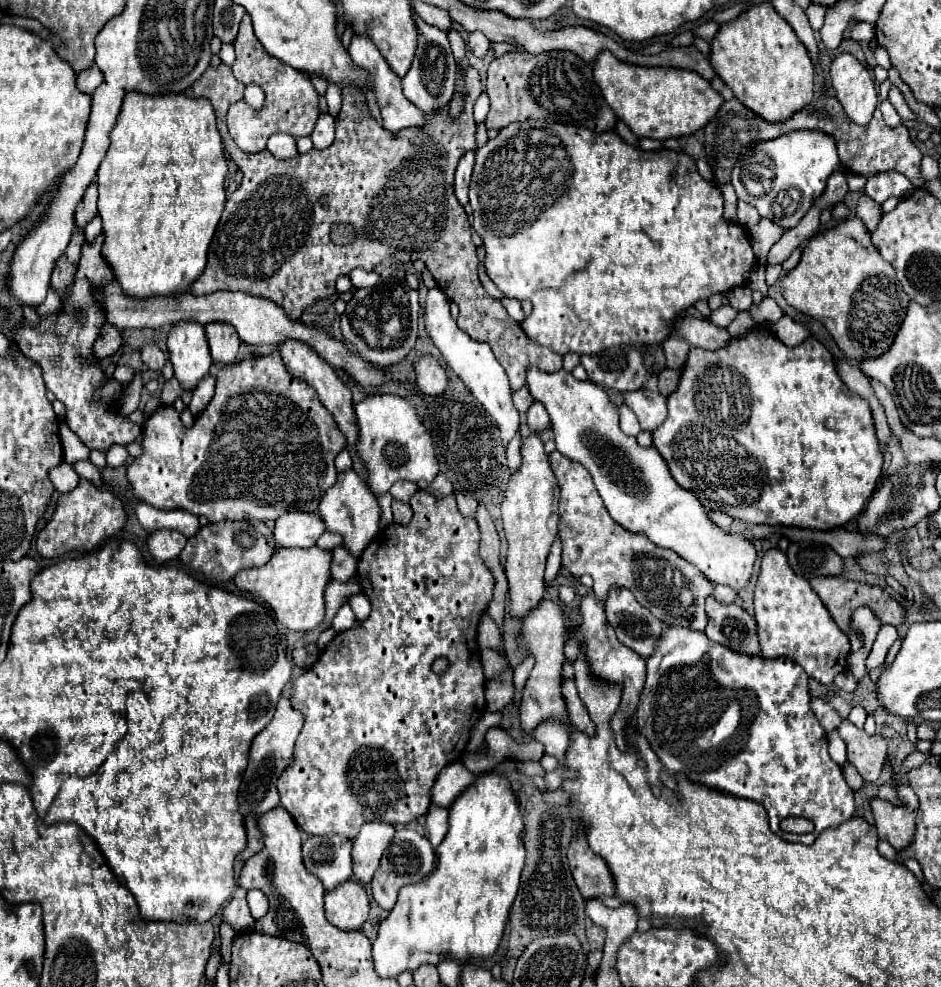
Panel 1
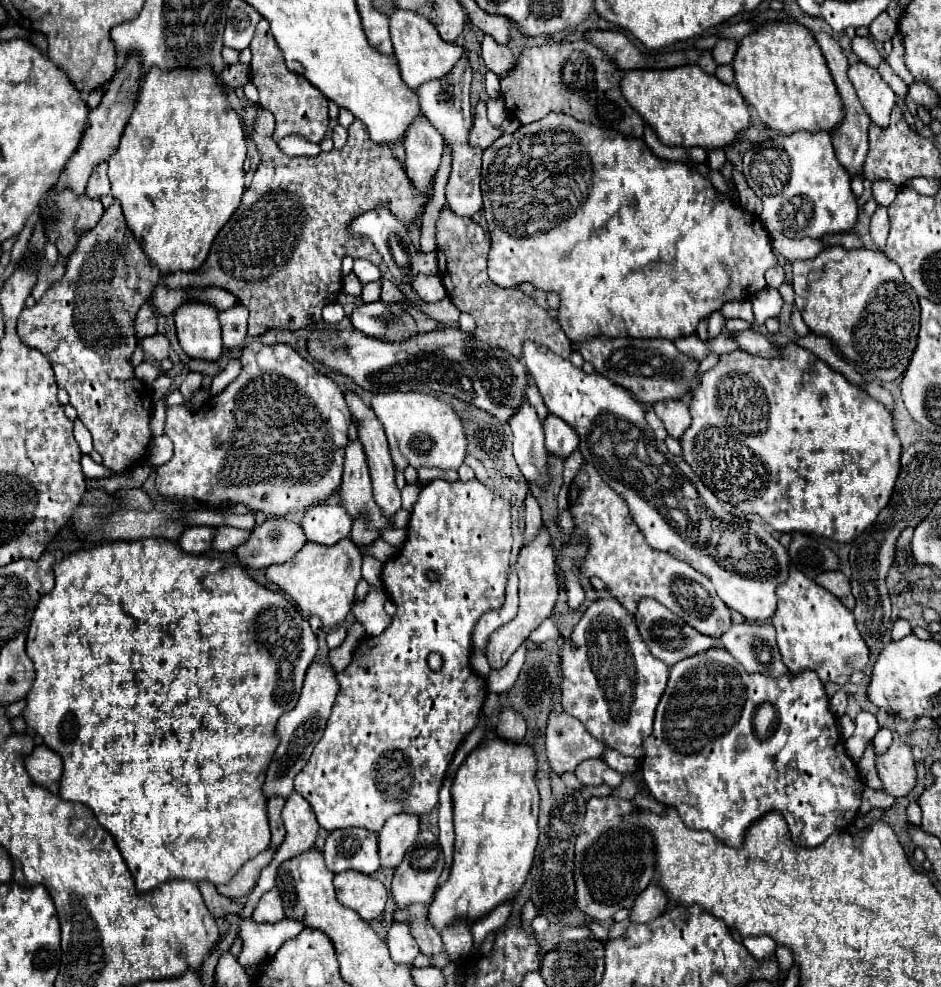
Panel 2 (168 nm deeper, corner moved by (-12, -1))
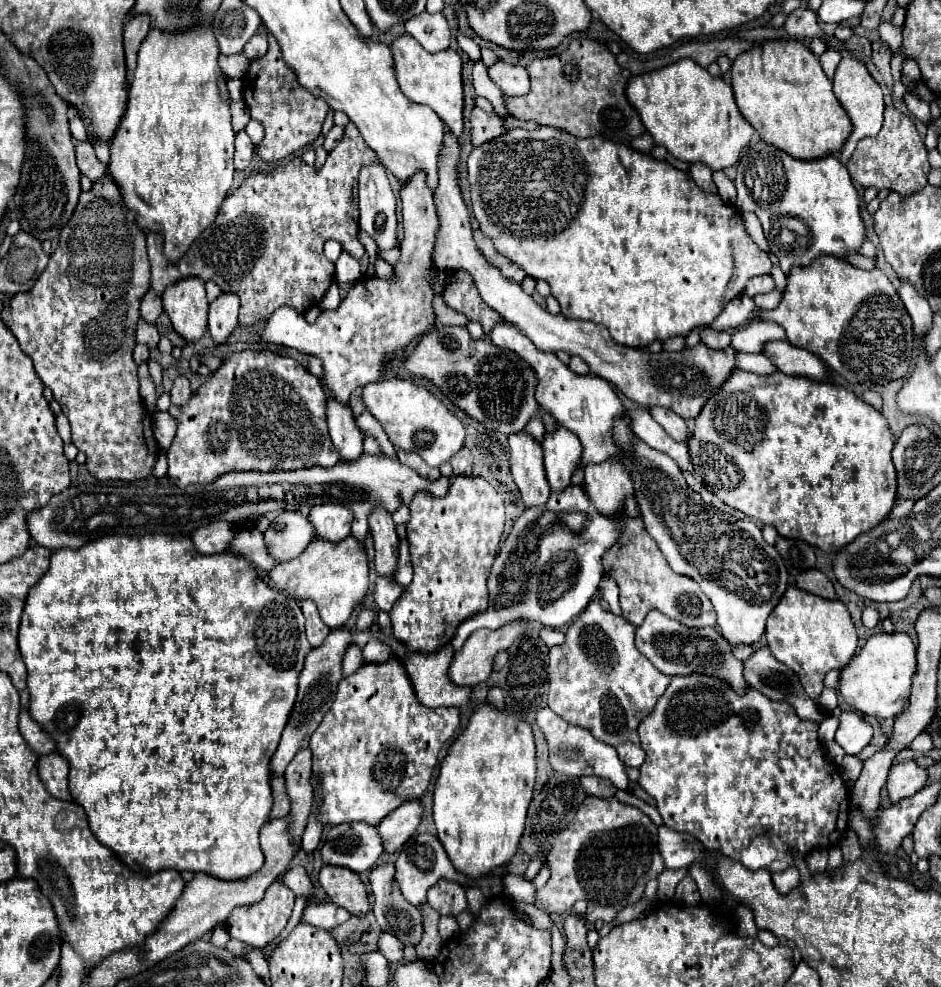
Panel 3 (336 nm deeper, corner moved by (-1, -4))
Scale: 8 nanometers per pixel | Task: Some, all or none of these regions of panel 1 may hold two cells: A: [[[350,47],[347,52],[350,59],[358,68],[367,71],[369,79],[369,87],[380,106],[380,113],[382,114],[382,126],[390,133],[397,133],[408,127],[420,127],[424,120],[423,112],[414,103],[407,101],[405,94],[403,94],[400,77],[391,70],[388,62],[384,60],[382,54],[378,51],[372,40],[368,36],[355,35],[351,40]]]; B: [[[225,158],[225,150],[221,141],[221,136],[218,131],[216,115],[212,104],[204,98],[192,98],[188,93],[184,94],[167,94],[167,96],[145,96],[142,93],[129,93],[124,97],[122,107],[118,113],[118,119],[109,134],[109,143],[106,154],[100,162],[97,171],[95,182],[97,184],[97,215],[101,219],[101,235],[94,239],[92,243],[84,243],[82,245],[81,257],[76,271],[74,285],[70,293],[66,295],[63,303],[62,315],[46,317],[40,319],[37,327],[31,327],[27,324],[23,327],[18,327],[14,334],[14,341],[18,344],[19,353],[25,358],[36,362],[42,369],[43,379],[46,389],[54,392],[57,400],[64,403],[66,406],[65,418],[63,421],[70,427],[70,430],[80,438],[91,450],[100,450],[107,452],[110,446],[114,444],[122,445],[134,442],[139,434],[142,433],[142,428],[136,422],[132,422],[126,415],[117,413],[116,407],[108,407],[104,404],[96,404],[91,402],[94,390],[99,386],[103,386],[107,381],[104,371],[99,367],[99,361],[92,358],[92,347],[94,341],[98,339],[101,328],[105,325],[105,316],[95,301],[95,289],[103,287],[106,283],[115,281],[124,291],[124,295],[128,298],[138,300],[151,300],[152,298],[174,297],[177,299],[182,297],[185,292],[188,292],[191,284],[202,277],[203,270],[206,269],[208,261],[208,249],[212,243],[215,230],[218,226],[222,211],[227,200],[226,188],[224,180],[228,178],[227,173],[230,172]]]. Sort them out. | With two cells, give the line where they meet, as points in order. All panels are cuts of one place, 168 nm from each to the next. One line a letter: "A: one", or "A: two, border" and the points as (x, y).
A: one
B: two, border (101, 234), (101, 257), (110, 268), (115, 280)

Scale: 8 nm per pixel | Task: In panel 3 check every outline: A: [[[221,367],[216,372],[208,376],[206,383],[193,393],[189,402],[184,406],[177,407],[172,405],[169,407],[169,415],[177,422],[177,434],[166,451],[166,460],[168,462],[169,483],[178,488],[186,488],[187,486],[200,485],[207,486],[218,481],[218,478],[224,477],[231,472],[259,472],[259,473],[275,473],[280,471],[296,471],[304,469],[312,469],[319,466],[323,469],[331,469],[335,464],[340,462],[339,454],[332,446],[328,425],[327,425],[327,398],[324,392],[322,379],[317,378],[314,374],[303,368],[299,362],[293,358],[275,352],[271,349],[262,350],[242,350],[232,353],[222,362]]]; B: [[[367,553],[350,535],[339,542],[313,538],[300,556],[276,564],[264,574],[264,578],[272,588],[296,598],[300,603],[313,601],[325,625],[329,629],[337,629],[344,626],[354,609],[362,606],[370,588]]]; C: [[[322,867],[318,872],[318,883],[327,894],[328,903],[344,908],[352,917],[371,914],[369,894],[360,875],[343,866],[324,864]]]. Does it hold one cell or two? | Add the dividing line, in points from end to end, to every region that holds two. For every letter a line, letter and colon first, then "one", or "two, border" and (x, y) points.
A: one
B: one
C: one

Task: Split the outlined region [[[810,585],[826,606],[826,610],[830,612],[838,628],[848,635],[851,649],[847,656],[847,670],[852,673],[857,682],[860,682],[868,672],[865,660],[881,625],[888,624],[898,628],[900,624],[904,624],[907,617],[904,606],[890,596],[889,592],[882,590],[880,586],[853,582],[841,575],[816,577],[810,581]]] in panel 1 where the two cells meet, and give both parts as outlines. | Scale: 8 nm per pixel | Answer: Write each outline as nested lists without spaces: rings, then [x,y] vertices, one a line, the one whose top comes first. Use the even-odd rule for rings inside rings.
[[[820,576],[810,581],[811,588],[818,594],[820,600],[822,600],[826,610],[830,612],[832,619],[838,625],[838,628],[849,635],[852,631],[853,621],[852,613],[857,608],[867,606],[871,612],[879,619],[883,625],[888,624],[898,628],[900,624],[906,622],[906,610],[904,606],[895,600],[889,592],[882,590],[880,586],[871,586],[870,584],[864,584],[864,582],[853,582],[847,580],[843,576]]]
[[[867,606],[857,608],[852,613],[852,621],[852,631],[848,635],[851,649],[847,656],[847,670],[860,682],[868,672],[865,660],[882,623]]]

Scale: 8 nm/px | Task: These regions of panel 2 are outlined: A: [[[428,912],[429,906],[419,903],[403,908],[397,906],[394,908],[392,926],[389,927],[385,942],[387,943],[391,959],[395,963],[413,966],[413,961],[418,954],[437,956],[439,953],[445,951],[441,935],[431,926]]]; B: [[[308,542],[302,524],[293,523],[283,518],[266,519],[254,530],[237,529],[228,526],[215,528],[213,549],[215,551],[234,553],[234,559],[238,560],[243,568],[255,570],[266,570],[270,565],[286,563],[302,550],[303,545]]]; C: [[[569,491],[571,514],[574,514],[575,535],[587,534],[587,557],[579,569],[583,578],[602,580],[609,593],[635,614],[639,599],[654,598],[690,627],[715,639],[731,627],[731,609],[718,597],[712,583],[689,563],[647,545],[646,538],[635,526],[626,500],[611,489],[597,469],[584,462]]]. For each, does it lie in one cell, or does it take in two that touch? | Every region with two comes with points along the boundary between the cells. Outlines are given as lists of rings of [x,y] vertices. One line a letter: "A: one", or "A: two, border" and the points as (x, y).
A: two, border (393, 922), (405, 922), (408, 925), (410, 934), (421, 953)
B: two, border (252, 530), (246, 540), (234, 552)
C: one

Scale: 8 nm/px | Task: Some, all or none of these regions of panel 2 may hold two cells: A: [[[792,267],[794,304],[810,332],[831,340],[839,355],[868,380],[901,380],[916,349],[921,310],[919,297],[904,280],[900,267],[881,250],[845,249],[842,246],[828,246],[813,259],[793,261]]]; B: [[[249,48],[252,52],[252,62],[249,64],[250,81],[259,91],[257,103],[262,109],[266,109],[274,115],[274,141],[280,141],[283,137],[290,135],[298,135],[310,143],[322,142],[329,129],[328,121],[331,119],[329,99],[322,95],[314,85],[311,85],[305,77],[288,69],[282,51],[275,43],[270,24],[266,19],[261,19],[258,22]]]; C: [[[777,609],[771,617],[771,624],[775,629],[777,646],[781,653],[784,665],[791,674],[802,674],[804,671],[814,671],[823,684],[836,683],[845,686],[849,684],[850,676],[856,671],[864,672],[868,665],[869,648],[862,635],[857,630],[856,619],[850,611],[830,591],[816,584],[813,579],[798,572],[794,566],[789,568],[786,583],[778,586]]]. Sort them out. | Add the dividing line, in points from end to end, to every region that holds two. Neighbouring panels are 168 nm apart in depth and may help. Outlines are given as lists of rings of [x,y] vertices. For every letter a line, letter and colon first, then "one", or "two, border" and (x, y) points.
A: one
B: one
C: one

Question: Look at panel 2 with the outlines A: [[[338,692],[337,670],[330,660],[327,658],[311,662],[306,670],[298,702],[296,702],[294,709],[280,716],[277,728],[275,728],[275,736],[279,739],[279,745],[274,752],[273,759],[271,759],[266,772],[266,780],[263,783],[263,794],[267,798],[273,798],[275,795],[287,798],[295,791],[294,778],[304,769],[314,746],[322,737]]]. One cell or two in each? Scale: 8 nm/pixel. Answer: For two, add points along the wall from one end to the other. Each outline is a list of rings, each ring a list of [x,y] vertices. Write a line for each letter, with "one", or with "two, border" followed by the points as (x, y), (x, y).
A: one

